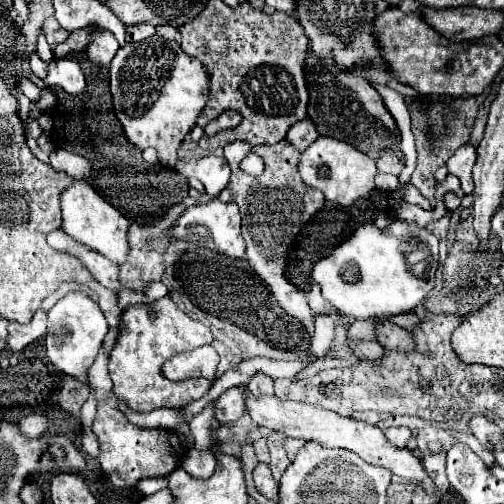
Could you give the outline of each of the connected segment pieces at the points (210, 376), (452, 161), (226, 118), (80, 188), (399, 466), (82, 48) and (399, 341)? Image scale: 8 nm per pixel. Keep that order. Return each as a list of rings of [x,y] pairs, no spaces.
[[[206,344],[190,352],[176,354],[162,366],[162,374],[168,380],[178,381],[187,378],[206,378],[210,384],[216,380],[216,366],[218,366],[218,352]]]
[[[464,144],[462,148],[456,150],[454,156],[448,158],[446,168],[454,176],[460,178],[462,182],[462,192],[470,194],[472,192],[472,168],[477,157],[476,149],[470,144]]]
[[[235,110],[224,111],[218,116],[218,118],[210,121],[204,128],[204,134],[211,136],[219,132],[220,130],[225,130],[229,128],[234,128],[238,125],[238,122],[242,120],[242,116],[238,114]]]
[[[74,182],[66,192],[62,192],[62,220],[64,220],[64,232],[70,234],[76,242],[88,246],[90,250],[96,250],[98,254],[104,254],[108,260],[116,264],[124,264],[130,252],[128,246],[128,226],[130,222],[110,204],[104,202],[104,198],[88,184],[88,182]]]
[[[244,388],[244,402],[246,402],[246,410],[252,416],[252,420],[258,426],[266,426],[270,430],[278,430],[284,432],[290,438],[304,438],[304,440],[314,440],[320,442],[322,446],[328,448],[346,448],[352,450],[354,454],[362,456],[368,464],[374,466],[382,466],[392,470],[396,476],[402,476],[404,480],[418,480],[424,484],[424,488],[432,494],[436,494],[434,484],[430,480],[430,476],[424,472],[424,466],[418,458],[414,458],[414,454],[406,448],[396,448],[388,442],[388,438],[384,436],[382,430],[378,430],[378,426],[366,424],[366,422],[358,422],[352,418],[342,418],[334,412],[328,412],[320,406],[312,406],[312,404],[302,404],[302,402],[282,402],[276,396],[254,396]]]
[[[90,28],[76,30],[62,44],[54,48],[54,56],[64,56],[70,52],[86,52],[86,42],[90,42]]]
[[[378,318],[374,320],[376,322],[376,340],[386,348],[412,348],[414,340],[410,338],[410,334],[406,330],[402,330],[400,326],[396,326],[394,322],[390,320],[384,320],[384,318]]]

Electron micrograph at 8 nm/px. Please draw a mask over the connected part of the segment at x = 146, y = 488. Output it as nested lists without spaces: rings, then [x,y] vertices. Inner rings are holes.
[[[158,476],[158,478],[144,478],[136,484],[136,490],[142,494],[142,496],[150,496],[158,490],[164,490],[168,486],[168,476]]]

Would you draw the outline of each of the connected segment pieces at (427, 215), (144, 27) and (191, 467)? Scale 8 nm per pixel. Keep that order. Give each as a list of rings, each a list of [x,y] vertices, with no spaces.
[[[404,202],[402,208],[398,210],[398,218],[406,220],[408,224],[414,222],[414,224],[418,224],[418,226],[426,226],[428,222],[442,218],[442,214],[446,214],[444,204],[442,204],[442,206],[438,204],[436,210],[424,210],[424,208],[418,206],[418,204],[408,204],[408,202]]]
[[[136,24],[136,26],[128,26],[126,32],[126,42],[142,42],[144,38],[150,38],[154,34],[154,26],[150,24]]]
[[[188,450],[186,458],[182,462],[182,468],[194,476],[194,478],[210,478],[214,472],[216,460],[214,460],[214,452],[212,450]]]

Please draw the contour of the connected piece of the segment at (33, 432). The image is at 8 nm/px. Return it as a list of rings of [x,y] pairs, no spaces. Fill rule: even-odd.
[[[45,413],[28,415],[20,422],[20,431],[27,438],[35,438],[46,432],[50,426],[50,418]]]

